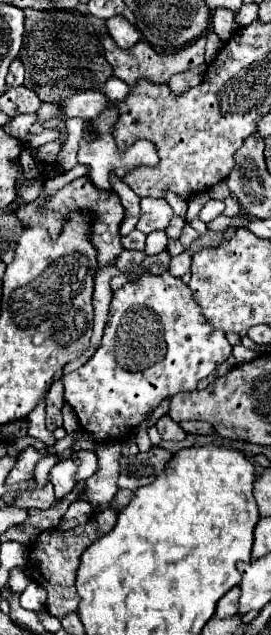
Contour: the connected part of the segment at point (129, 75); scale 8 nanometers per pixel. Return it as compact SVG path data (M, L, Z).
M101 33L101 41L103 41L103 49L105 49L105 57L109 59L109 65L113 67L113 75L121 81L125 81L129 87L135 85L139 79L147 79L155 85L163 85L169 81L171 75L187 71L187 69L195 69L199 65L205 63L205 35L199 37L197 41L185 45L183 49L179 49L177 53L157 53L151 45L145 45L145 41L139 41L137 45L127 49L119 49L115 45L115 41L107 35Z

